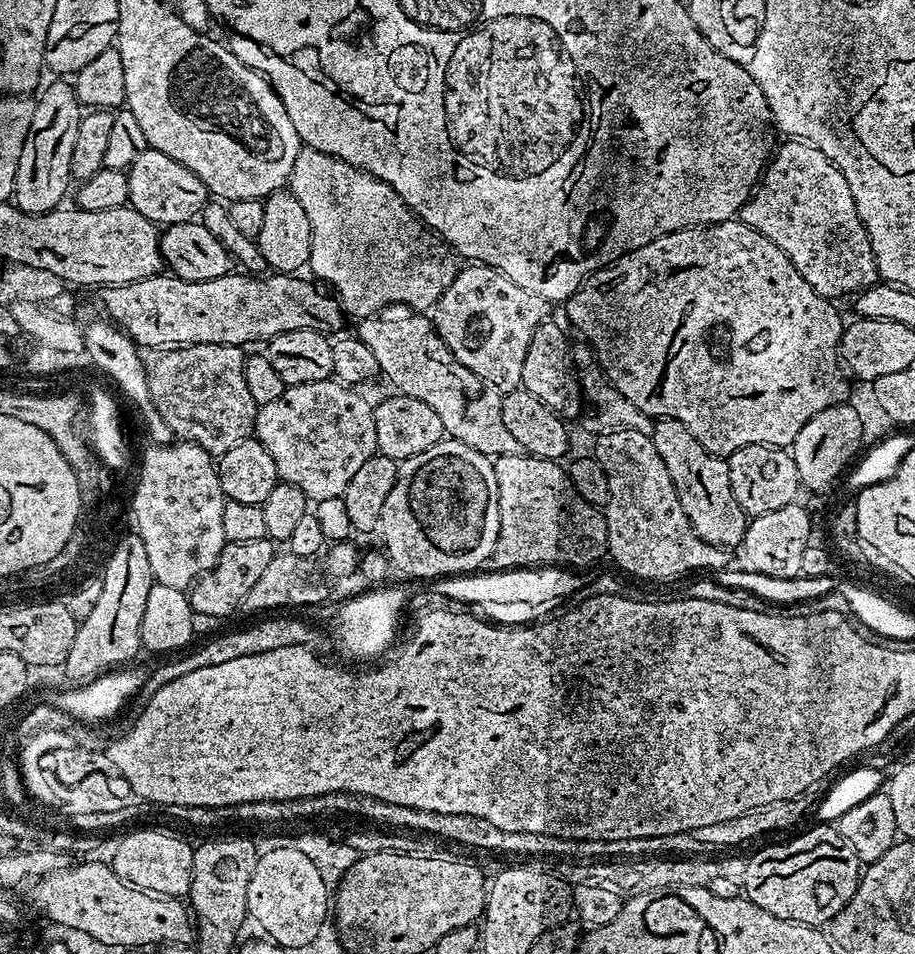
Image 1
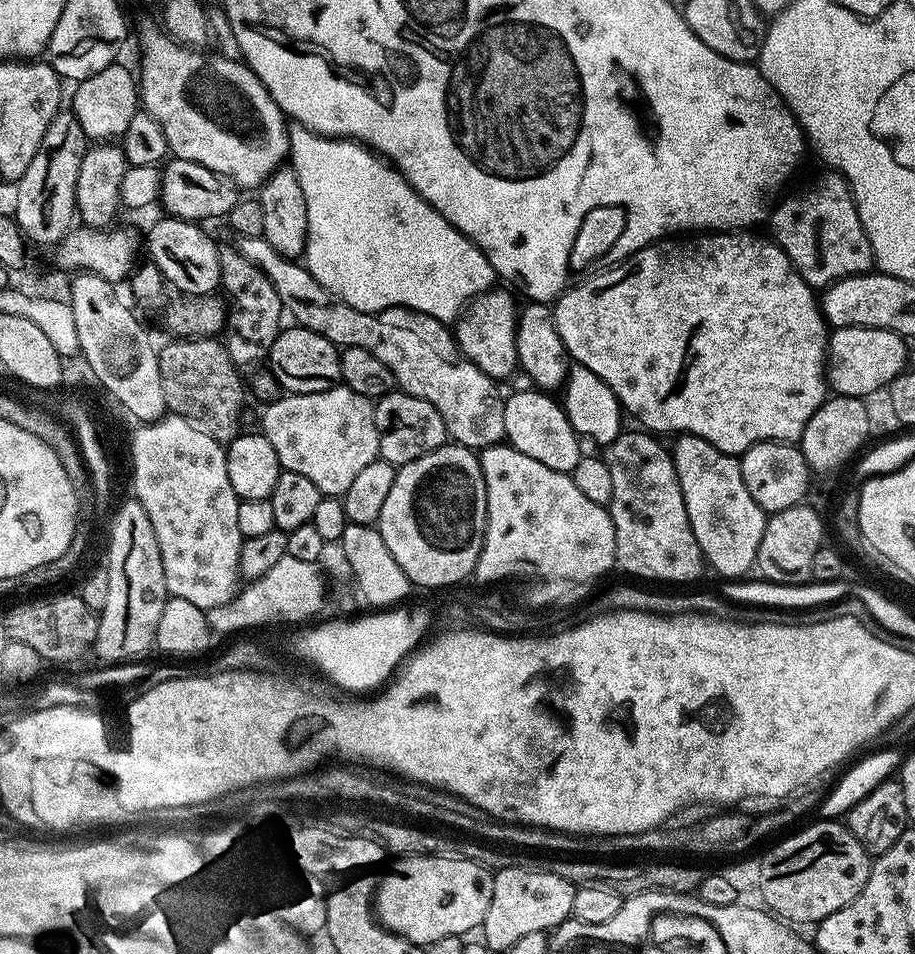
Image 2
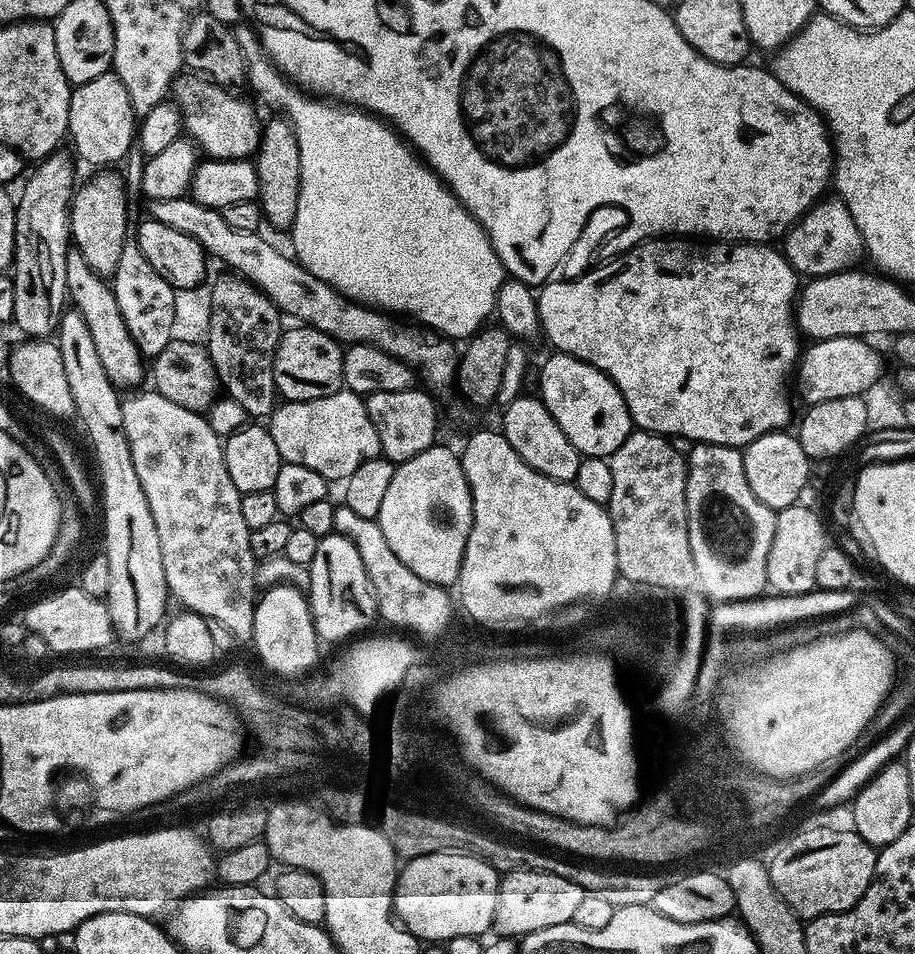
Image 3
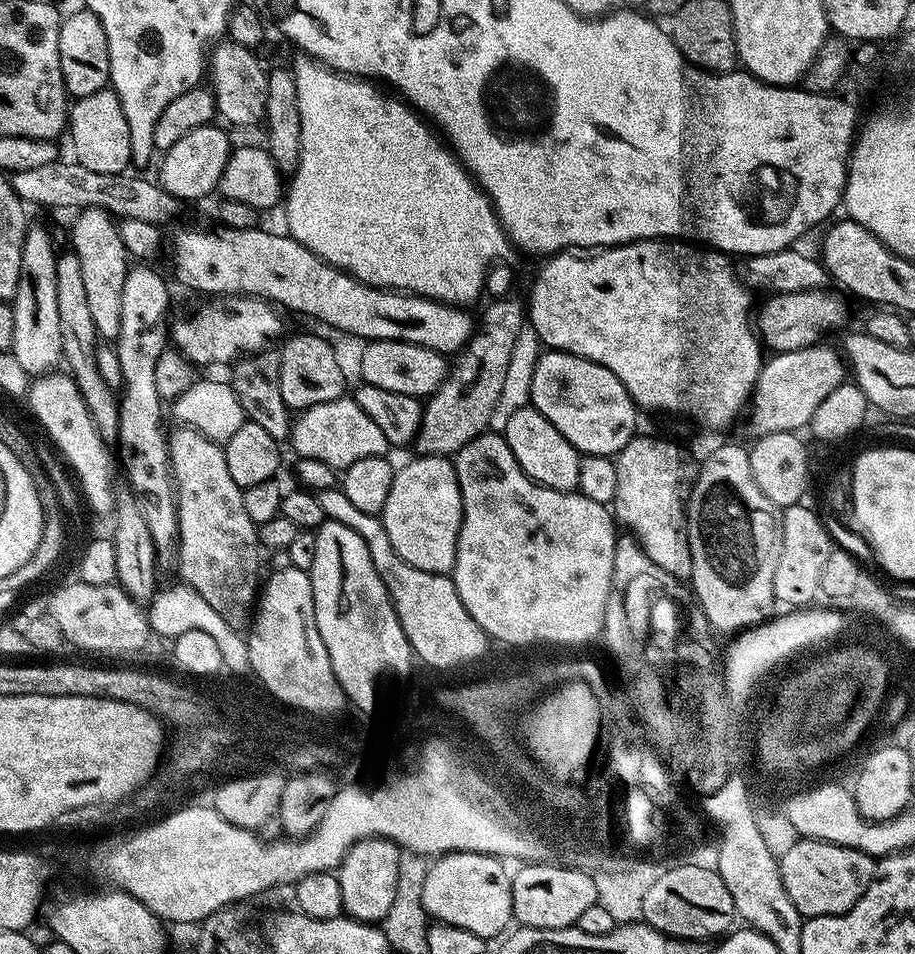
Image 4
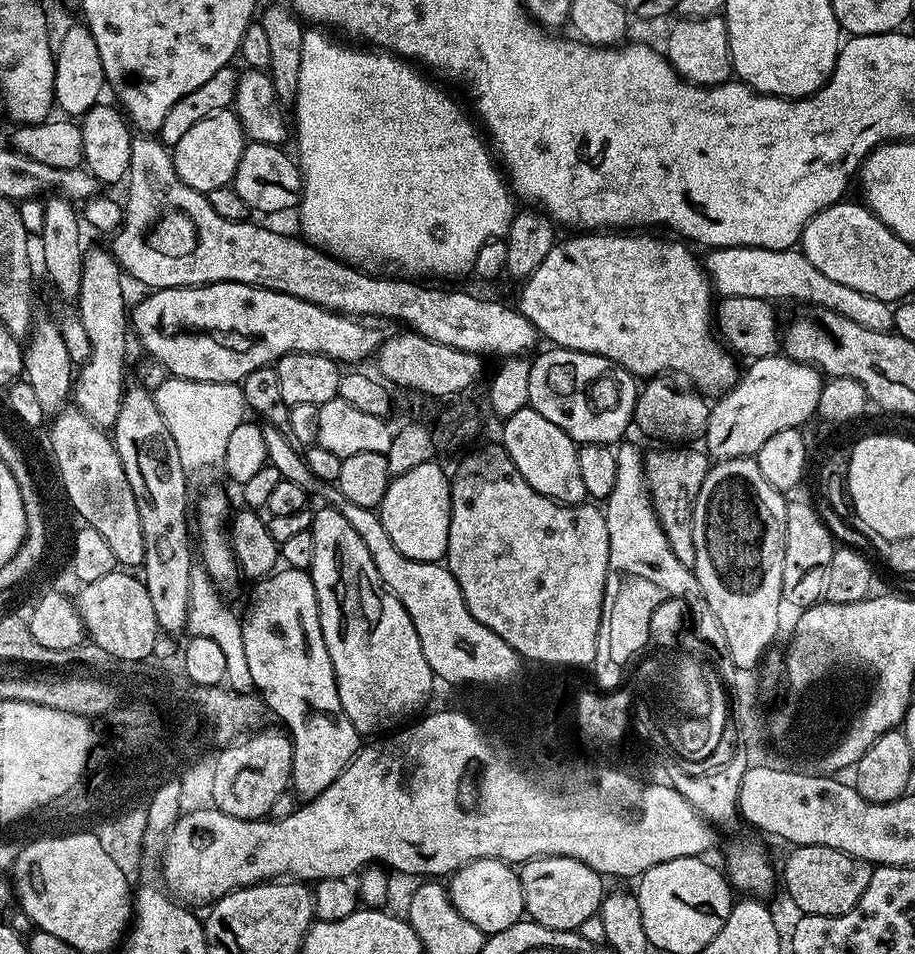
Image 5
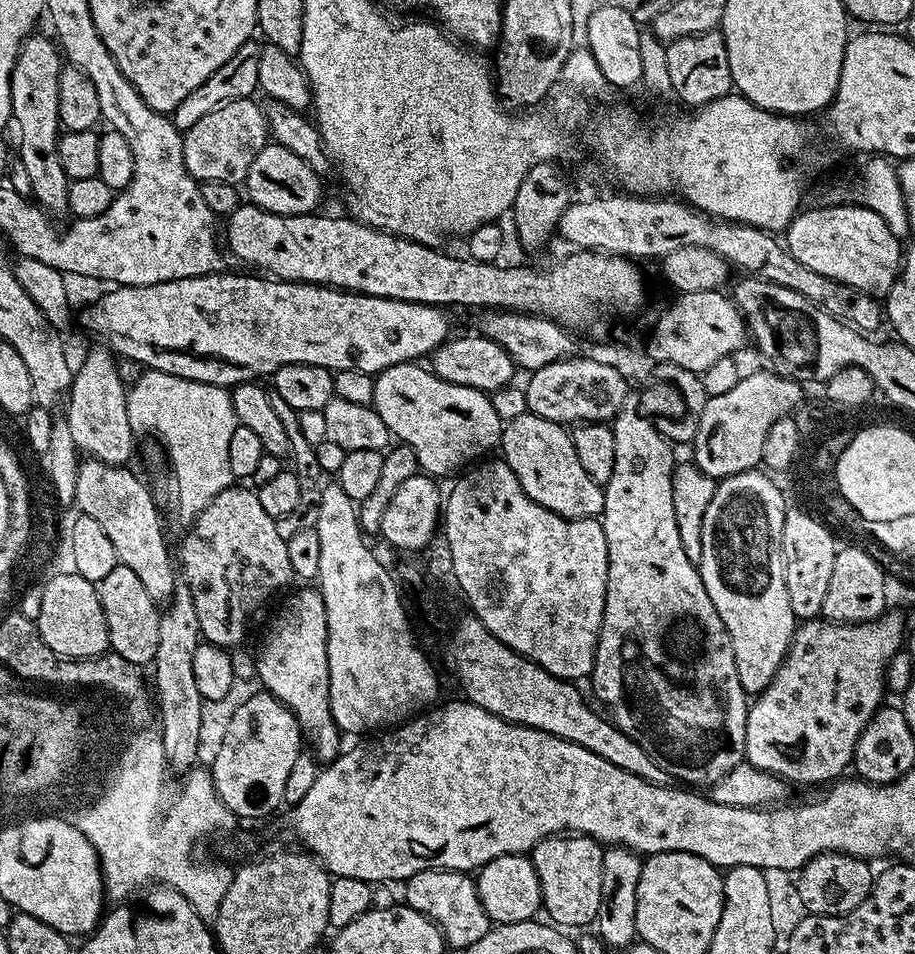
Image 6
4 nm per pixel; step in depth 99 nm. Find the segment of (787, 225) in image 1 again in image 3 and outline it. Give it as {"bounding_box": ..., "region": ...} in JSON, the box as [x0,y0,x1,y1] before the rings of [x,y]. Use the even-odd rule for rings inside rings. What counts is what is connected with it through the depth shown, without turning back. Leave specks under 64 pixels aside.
{"bounding_box":[782,198,865,278],"region":[[[839,198],[821,199],[783,237],[782,251],[788,263],[804,278],[829,276],[835,272],[849,271],[865,255],[864,240],[850,210]]]}

